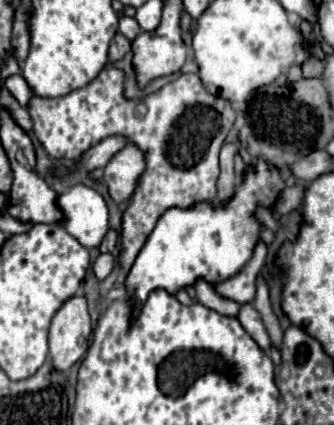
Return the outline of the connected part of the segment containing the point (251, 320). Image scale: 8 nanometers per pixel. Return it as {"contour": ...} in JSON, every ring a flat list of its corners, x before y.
{"contour":[[244,304,244,306,240,308,238,320,240,320,240,324,244,326,244,330,256,340,256,344,258,344,262,350,272,348,272,344,270,344,270,336,268,336,268,332,266,332,264,324,262,324,260,314,254,310,254,306]]}

